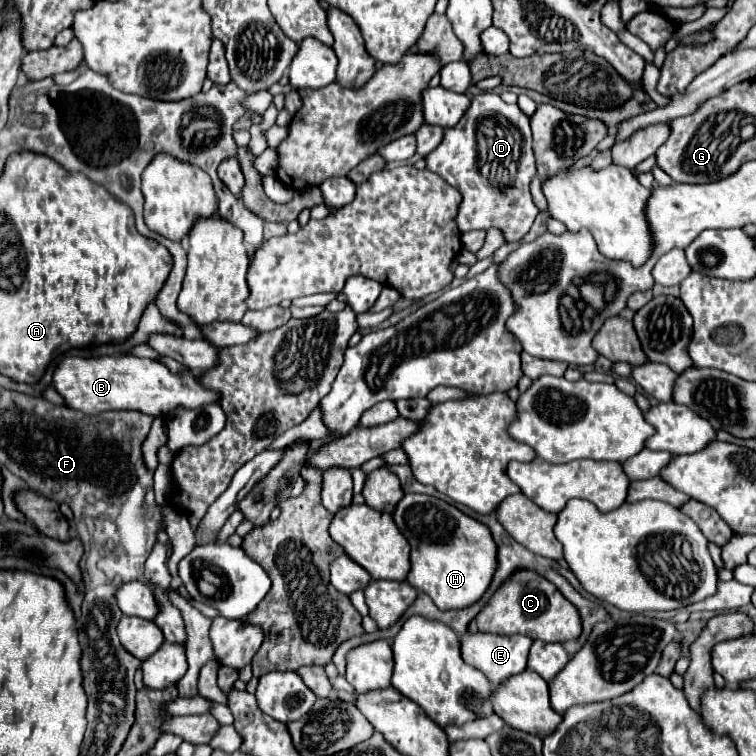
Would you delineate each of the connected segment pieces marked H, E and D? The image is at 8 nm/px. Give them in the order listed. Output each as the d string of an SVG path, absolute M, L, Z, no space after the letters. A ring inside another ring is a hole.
M417 493L403 495L403 499L397 503L393 511L393 521L411 545L411 569L407 581L415 589L427 593L433 599L433 603L443 611L463 609L479 601L479 597L485 593L487 585L491 583L491 575L495 573L495 545L493 545L495 541L491 537L491 531L483 523L471 519L469 515L461 513L457 507L441 499L429 495L417 495Z
M467 631L461 637L461 657L467 665L479 669L485 673L485 677L499 685L501 681L509 679L511 675L517 675L527 669L527 653L533 639L523 635L491 635L491 633L479 633L479 631Z
M483 91L473 97L467 117L463 117L459 125L445 129L441 145L429 153L425 161L429 171L441 175L449 185L461 191L463 201L457 215L461 233L497 227L505 243L515 243L525 237L539 213L529 191L533 177L537 177L531 145L529 117L517 105L507 105L493 91Z

